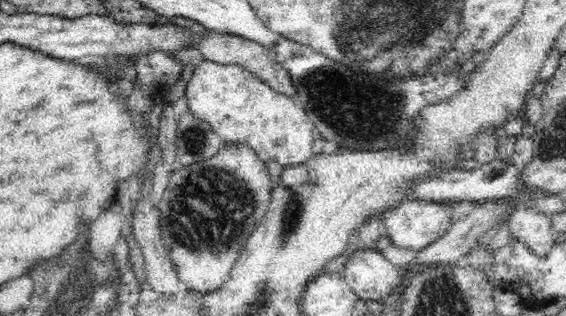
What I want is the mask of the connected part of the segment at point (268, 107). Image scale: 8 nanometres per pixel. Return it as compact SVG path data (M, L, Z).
M203 59L196 66L193 77L186 85L188 110L196 118L203 119L219 134L225 145L241 143L253 148L253 151L266 164L269 161L276 161L283 169L289 166L303 163L315 155L311 152L313 141L318 136L315 124L305 114L305 110L296 104L296 100L288 95L271 89L261 82L255 73L247 71L244 67L235 64L218 64Z

